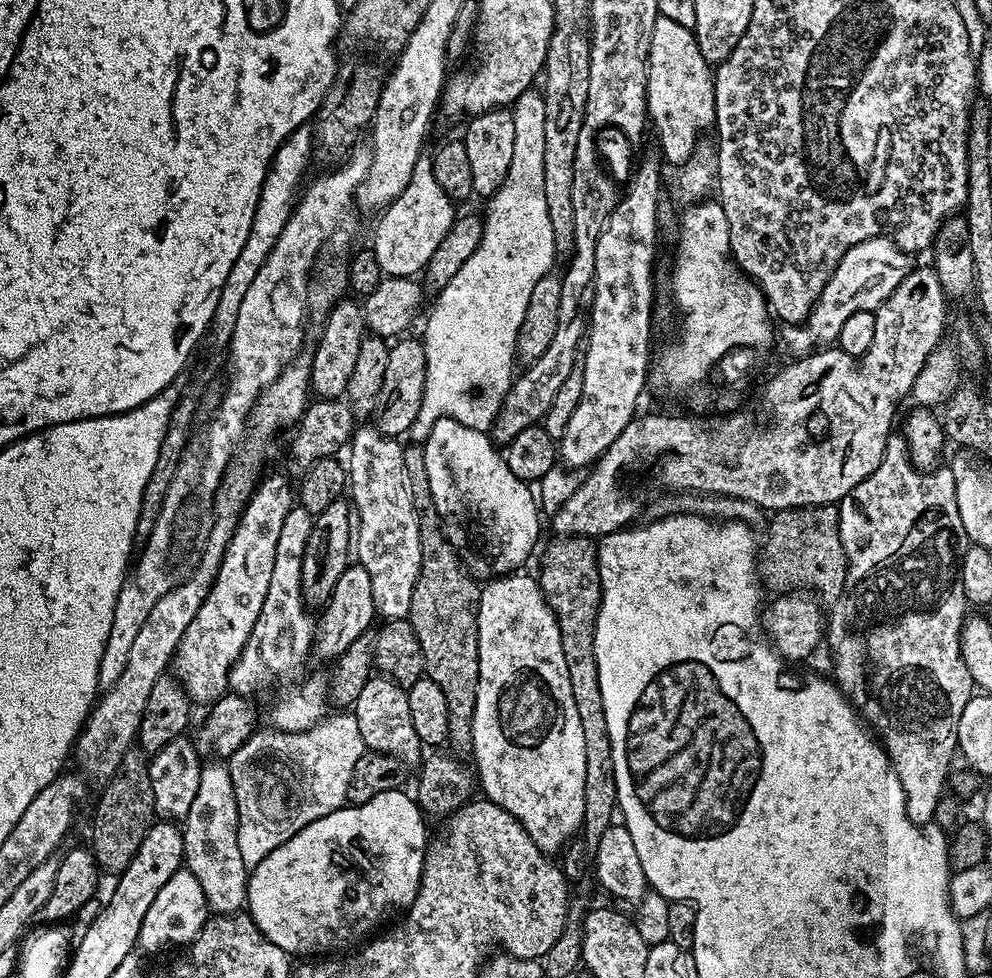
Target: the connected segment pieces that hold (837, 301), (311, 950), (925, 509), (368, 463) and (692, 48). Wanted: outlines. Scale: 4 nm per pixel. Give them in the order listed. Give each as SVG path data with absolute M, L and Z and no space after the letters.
M876 236L874 239L867 239L866 242L860 242L858 245L851 247L850 250L839 260L838 266L835 268L834 274L830 278L830 282L822 290L819 300L812 308L810 315L803 324L793 324L785 327L784 340L788 343L789 357L796 358L801 355L811 355L817 350L822 350L833 345L842 330L842 326L846 319L858 311L874 312L880 308L882 302L890 296L905 280L914 267L913 257L901 251L891 237Z
M400 788L392 789L389 792L378 794L377 797L370 798L365 804L345 806L310 822L310 826L298 830L298 834L294 834L294 838L282 842L282 846L278 846L278 850L270 850L270 854L266 854L266 858L262 858L262 862L258 862L258 866L249 871L246 912L258 926L258 930L262 930L262 934L266 934L266 938L270 938L270 942L274 942L274 946L278 946L292 958L296 958L296 956L320 958L325 954L339 953L336 952L339 948L349 947L348 949L351 949L353 946L367 941L377 931L375 928L379 924L385 923L384 925L387 925L389 923L387 920L391 916L397 915L396 917L399 917L401 914L407 913L408 907L414 902L414 898L418 894L418 886L422 878L422 866L424 865L424 852L428 848L430 832L424 829L426 816L420 805L409 793L407 796L404 792L406 791Z
M893 434L888 437L888 445L884 451L882 462L878 462L878 470L870 474L850 494L840 499L840 537L842 548L846 550L848 573L842 594L831 605L830 615L826 620L826 644L832 647L832 668L836 671L835 683L839 684L841 692L852 702L852 707L860 713L865 724L878 737L884 746L884 751L892 760L894 770L902 782L902 790L906 794L906 810L908 816L918 825L931 824L936 818L936 807L940 797L945 795L944 779L948 776L948 763L952 754L957 751L958 720L962 710L974 695L974 685L970 670L966 670L966 662L960 649L960 632L966 619L966 601L964 599L962 582L960 581L960 564L966 549L966 537L962 521L958 514L958 504L955 502L954 474L948 466L936 466L931 470L921 470L912 464L908 454L907 442L903 435Z
M360 426L352 433L347 452L347 483L358 521L354 528L355 559L370 574L377 613L385 621L405 619L422 564L422 542L418 538L418 518L406 478L404 444L399 439L383 436L374 426Z
M657 15L650 38L646 98L648 119L651 127L656 127L663 159L674 166L684 165L701 143L700 132L709 131L716 122L714 72L699 49L693 29L678 26L662 15Z

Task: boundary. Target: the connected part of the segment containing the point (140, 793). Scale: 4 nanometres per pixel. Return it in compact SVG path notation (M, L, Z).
M133 746L124 753L119 768L103 785L104 793L96 804L96 813L92 816L92 843L90 849L96 857L99 871L119 874L130 866L142 838L157 819L154 808L154 793L148 773L149 757L141 753L139 747Z

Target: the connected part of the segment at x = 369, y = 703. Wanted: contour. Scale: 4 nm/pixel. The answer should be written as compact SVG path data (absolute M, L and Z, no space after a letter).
M383 674L371 675L363 686L361 694L358 695L354 705L354 715L358 720L362 742L367 751L393 755L408 766L412 766L412 763L415 765L421 759L422 743L418 734L414 732L407 691L401 684L393 682L392 677Z

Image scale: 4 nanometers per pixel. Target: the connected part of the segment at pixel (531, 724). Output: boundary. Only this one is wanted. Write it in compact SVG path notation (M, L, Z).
M500 574L492 580L488 585L484 584L480 589L480 609L478 610L478 658L480 659L480 673L478 674L478 690L476 691L476 701L474 702L474 726L472 727L472 751L471 759L476 759L474 763L474 776L478 781L480 788L487 799L493 800L498 806L502 806L502 810L506 810L510 814L514 814L514 818L518 818L518 822L526 830L526 834L530 834L530 838L538 845L543 852L556 854L561 851L570 839L575 837L581 831L584 823L584 807L586 806L586 782L582 778L582 774L586 770L586 737L582 735L582 721L578 719L578 706L574 706L574 690L570 690L570 670L566 670L566 654L562 650L562 634L558 626L558 618L554 614L554 610L546 602L544 592L540 588L539 579L535 575L532 576L516 576L520 574Z

